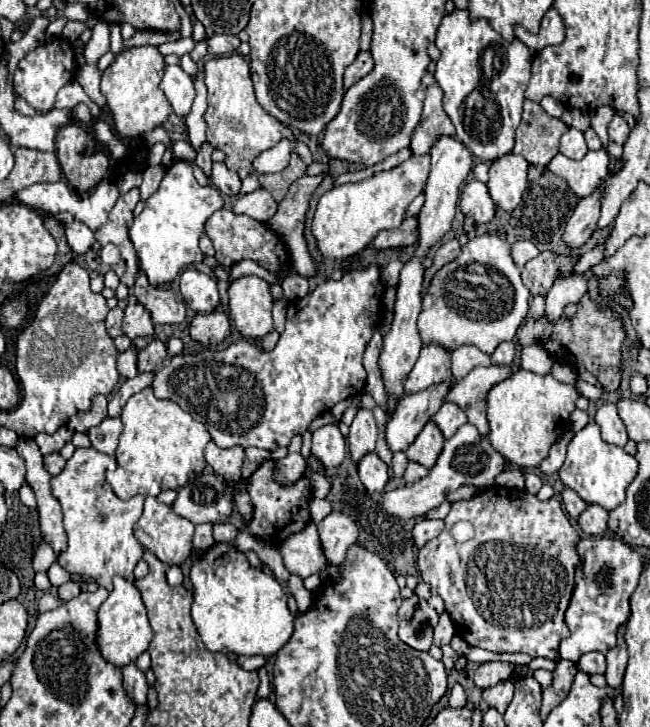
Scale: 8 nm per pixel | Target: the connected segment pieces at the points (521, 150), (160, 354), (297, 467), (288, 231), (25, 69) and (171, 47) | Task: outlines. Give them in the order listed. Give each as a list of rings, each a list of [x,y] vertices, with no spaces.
[[[527,99],[513,153],[525,157],[531,165],[545,167],[559,153],[559,139],[567,129],[561,119],[547,115],[539,103]]]
[[[153,339],[147,347],[139,349],[139,353],[137,353],[137,371],[139,373],[151,373],[165,359],[167,359],[167,347],[165,347],[165,343],[159,341],[159,339]]]
[[[293,437],[291,445],[289,445],[289,455],[281,461],[275,463],[273,467],[273,477],[277,483],[281,485],[293,485],[297,483],[303,473],[305,473],[305,459],[299,455],[299,447],[301,447],[301,437]]]
[[[327,173],[315,177],[303,175],[301,179],[297,179],[289,187],[285,199],[279,203],[277,213],[267,221],[267,227],[281,237],[281,241],[291,249],[291,253],[295,253],[295,269],[301,277],[313,275],[313,259],[307,251],[303,237],[303,219],[309,209],[309,199],[313,191],[325,177]]]
[[[53,37],[51,41],[41,43],[35,51],[27,53],[19,65],[17,71],[13,75],[13,85],[15,85],[15,93],[19,97],[23,97],[29,105],[33,105],[39,111],[49,111],[55,105],[55,97],[57,91],[67,85],[77,73],[77,61],[75,61],[75,53],[73,47],[63,39],[63,37]]]
[[[179,39],[179,41],[171,41],[171,43],[163,43],[159,45],[157,49],[163,53],[163,55],[169,55],[169,53],[177,53],[179,57],[181,55],[187,55],[191,53],[195,47],[195,41],[193,39]]]

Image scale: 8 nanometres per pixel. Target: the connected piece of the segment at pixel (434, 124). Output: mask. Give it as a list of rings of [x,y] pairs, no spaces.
[[[427,73],[423,77],[423,87],[425,87],[425,107],[423,107],[421,121],[413,131],[411,147],[409,147],[413,155],[429,153],[433,143],[441,135],[449,135],[449,137],[455,135],[455,127],[449,121],[449,117],[441,105],[443,93],[441,93],[441,89],[439,89],[439,85],[431,73]]]

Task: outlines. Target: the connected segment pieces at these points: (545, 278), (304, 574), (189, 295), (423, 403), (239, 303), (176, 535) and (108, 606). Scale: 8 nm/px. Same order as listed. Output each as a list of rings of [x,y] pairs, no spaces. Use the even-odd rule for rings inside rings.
[[[549,251],[539,253],[533,261],[529,261],[521,269],[523,283],[527,289],[537,295],[537,293],[547,293],[551,285],[555,283],[557,273],[567,273],[573,269],[573,263],[577,257],[563,257],[563,255],[553,255]]]
[[[309,523],[303,531],[289,535],[281,545],[277,545],[277,549],[291,575],[307,579],[309,575],[327,569],[325,557],[321,557],[315,523]]]
[[[185,269],[181,273],[179,283],[181,283],[181,295],[185,303],[195,313],[211,313],[217,309],[219,291],[217,291],[217,283],[209,275],[197,269]]]
[[[453,379],[431,385],[429,389],[419,393],[407,393],[403,395],[405,399],[401,397],[395,415],[385,427],[387,445],[391,447],[391,451],[409,449],[409,445],[425,427],[425,423],[441,409],[451,385],[453,385]]]
[[[255,275],[235,279],[229,287],[229,311],[239,333],[247,339],[261,339],[273,331],[271,285]]]
[[[155,497],[145,499],[145,511],[141,519],[135,523],[135,537],[139,539],[139,543],[169,565],[181,565],[191,555],[193,531],[195,531],[195,525],[189,519],[177,515],[171,505],[165,505]]]
[[[121,575],[113,577],[115,589],[109,593],[105,603],[99,607],[99,629],[97,629],[97,643],[101,649],[101,655],[105,661],[123,667],[127,663],[133,663],[143,651],[147,651],[153,631],[147,619],[147,607],[141,599],[141,591],[137,589],[135,581],[125,579]]]

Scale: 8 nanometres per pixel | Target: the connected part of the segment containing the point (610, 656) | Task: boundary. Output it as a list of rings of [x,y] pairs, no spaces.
[[[619,629],[619,637],[617,637],[617,647],[611,649],[605,657],[607,657],[607,671],[605,671],[605,679],[607,685],[611,689],[621,689],[623,683],[623,673],[625,673],[625,665],[627,665],[627,647],[625,647],[625,639],[623,639],[625,629]]]

